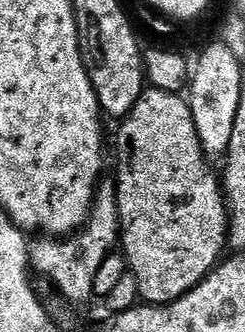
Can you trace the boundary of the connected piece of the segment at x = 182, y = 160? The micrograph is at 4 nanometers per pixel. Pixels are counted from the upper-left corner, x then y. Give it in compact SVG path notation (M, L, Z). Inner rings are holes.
M148 88L120 125L123 126L115 141L115 153L119 156L121 249L130 272L135 274L138 296L148 306L169 305L202 283L220 264L223 249L228 248L228 200L220 178L215 178L214 171L207 166L209 158L199 141L188 102L182 96Z

